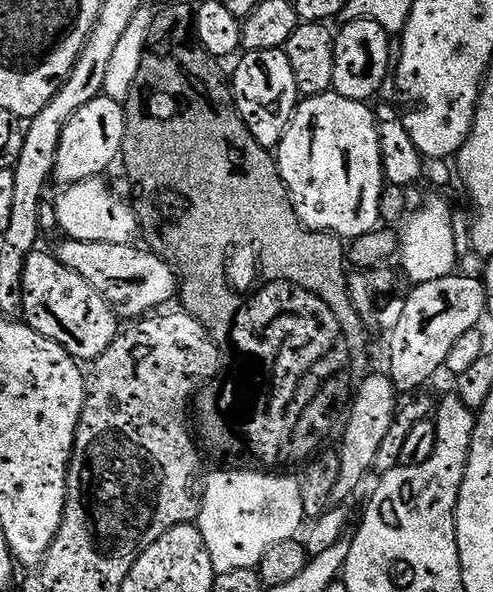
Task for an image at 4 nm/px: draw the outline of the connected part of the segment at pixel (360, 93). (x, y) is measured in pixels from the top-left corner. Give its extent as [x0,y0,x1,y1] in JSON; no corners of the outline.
[332,19,391,102]

